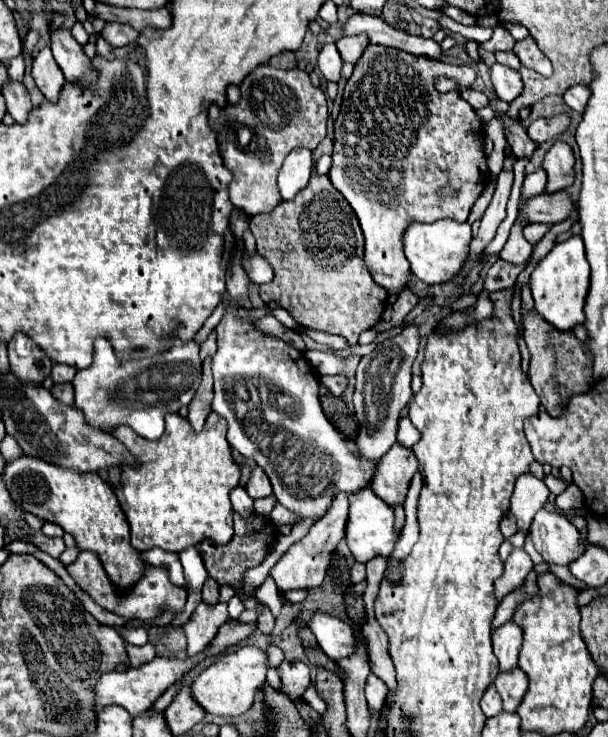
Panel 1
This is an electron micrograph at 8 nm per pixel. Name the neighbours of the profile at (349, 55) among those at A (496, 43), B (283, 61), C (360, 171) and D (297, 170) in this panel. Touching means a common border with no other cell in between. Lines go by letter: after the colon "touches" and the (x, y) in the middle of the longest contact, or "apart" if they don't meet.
A: apart
B: apart
C: touches (362, 53)
D: apart

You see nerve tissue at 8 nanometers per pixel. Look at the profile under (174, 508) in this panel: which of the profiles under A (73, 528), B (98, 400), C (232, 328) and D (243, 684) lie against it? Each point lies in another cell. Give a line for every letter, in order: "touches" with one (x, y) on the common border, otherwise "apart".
A: touches (126, 521)
B: touches (141, 435)
C: touches (215, 411)
D: apart

